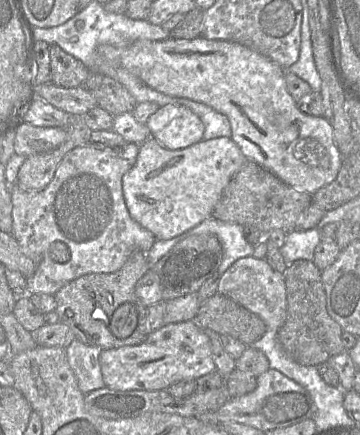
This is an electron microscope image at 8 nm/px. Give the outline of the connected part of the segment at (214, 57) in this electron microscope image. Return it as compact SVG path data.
M202 35L194 39L137 40L126 47L100 44L95 49L92 71L97 71L100 65L124 68L156 91L203 103L225 115L230 122L231 139L246 159L269 170L293 188L312 195L337 177L343 157L334 142L330 123L323 116L303 113L287 91L285 69L244 45L209 40Z

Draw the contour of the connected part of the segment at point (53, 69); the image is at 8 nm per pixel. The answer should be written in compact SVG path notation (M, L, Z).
M50 45L50 80L59 87L84 86L89 69L74 56L63 51L58 45Z

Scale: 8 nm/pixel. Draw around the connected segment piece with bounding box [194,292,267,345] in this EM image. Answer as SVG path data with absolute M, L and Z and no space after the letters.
M219 292L202 302L194 321L203 329L228 335L245 345L258 341L267 331L258 315Z

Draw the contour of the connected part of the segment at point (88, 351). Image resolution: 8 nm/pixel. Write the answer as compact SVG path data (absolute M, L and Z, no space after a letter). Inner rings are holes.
M74 339L65 349L69 365L83 394L105 387L101 373L100 353L103 349Z

